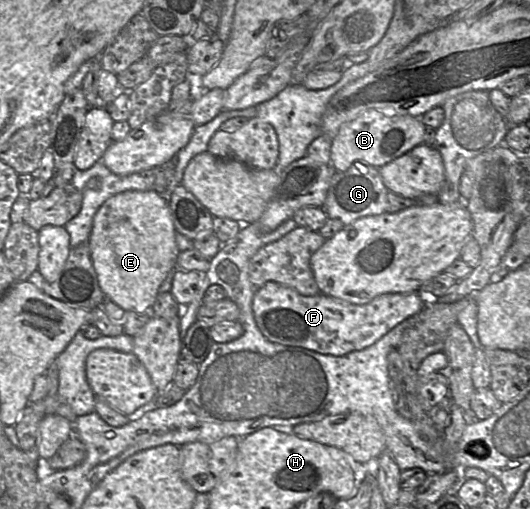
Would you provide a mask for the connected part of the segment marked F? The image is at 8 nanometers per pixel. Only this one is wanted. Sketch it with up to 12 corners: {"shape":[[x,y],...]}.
{"shape":[[256,288],[266,339],[332,356],[368,348],[424,306]]}

